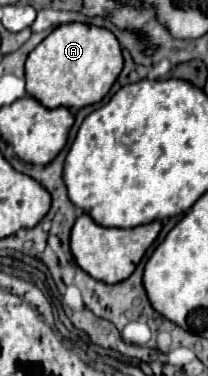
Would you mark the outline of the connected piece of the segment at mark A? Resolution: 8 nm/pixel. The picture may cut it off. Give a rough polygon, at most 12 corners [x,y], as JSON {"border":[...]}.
{"border":[[59,25],[27,57],[47,109],[99,103],[123,69],[117,37]]}

